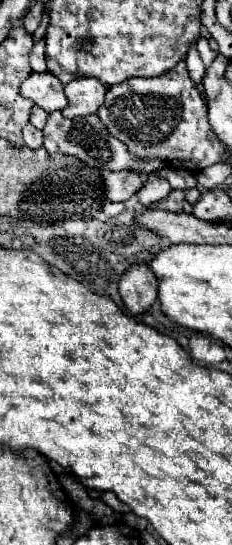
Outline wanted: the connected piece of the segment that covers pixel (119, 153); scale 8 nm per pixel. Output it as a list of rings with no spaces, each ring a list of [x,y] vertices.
[[[52,112],[46,126],[44,126],[44,148],[48,154],[70,154],[80,158],[82,162],[90,164],[92,168],[98,170],[134,170],[138,174],[144,172],[156,172],[162,170],[166,164],[162,160],[138,160],[132,156],[126,148],[124,142],[116,140],[102,124],[102,120],[92,114],[92,116],[82,116],[82,118],[64,118],[60,112]]]

